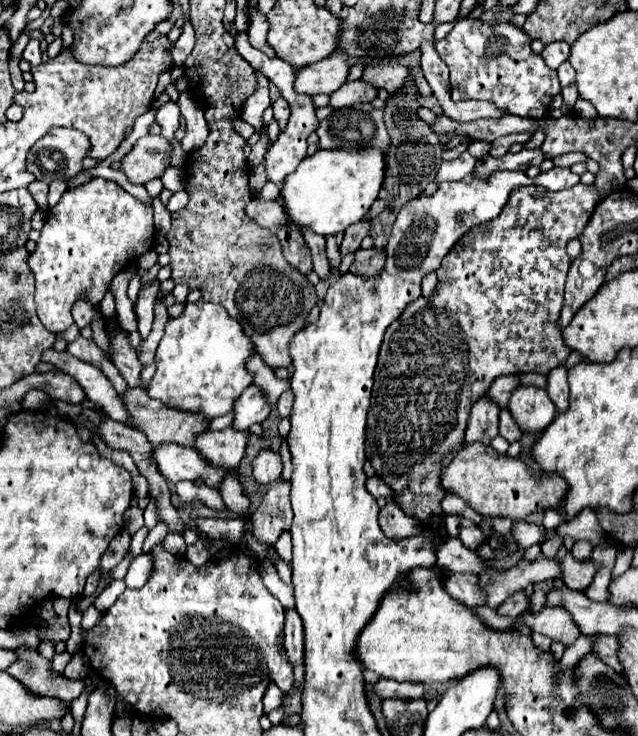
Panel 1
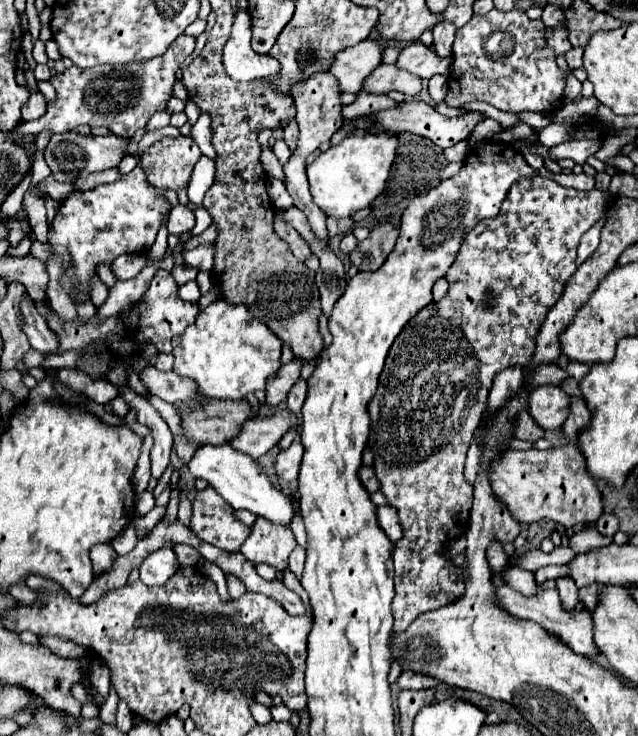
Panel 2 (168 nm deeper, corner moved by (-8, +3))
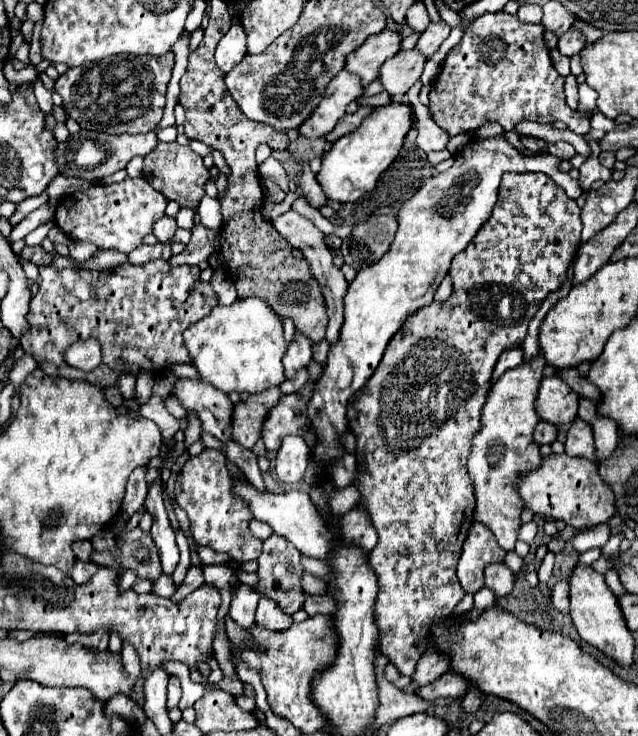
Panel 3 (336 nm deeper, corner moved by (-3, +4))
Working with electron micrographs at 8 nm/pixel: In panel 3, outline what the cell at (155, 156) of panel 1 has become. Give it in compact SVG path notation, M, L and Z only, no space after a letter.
M159 141L157 147L145 157L143 177L151 187L155 187L167 199L177 201L179 205L193 209L193 207L199 205L199 201L205 193L203 185L209 179L209 171L203 165L203 157L193 153L189 147L183 147L179 143L161 143Z

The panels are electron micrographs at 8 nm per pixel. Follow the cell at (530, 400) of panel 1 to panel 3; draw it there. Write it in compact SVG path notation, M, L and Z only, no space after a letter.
M543 377L535 399L535 411L543 421L553 423L555 427L571 423L577 417L577 403L579 395L571 393L559 377Z

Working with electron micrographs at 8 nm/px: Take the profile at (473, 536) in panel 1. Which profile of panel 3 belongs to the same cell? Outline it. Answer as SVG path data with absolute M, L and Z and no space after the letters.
M489 563L485 567L485 585L493 589L497 597L507 595L513 589L513 571L505 563Z

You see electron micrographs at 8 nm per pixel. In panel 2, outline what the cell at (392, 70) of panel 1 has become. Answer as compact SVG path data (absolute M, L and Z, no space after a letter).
M412 42L400 52L396 66L412 74L418 74L422 80L430 80L434 74L444 74L444 76L450 74L452 56L440 58L432 50L432 46L426 46L422 42Z

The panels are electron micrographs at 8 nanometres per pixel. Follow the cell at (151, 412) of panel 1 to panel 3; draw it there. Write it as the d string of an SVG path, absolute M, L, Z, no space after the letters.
M279 387L267 389L263 393L249 395L247 401L241 401L233 407L231 415L231 439L243 447L253 447L259 439L259 429L263 423L263 417L269 413L271 407L279 401Z

